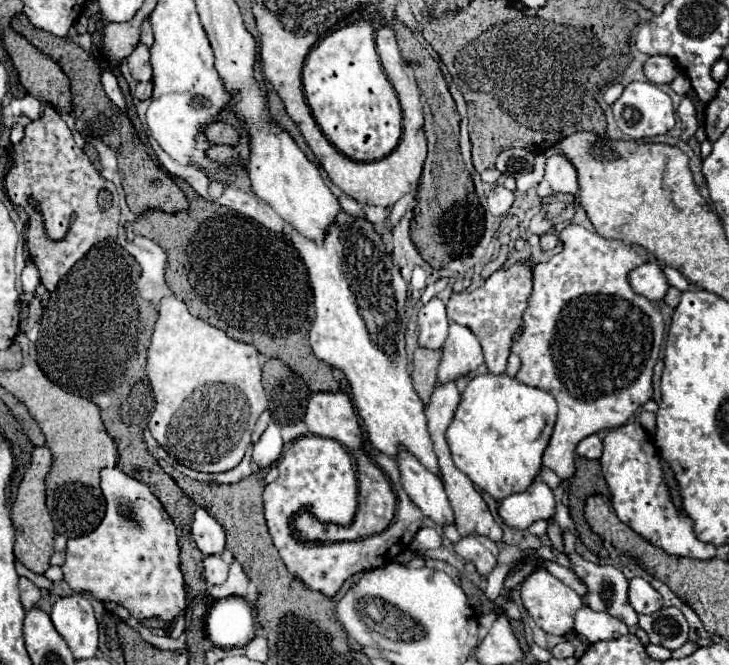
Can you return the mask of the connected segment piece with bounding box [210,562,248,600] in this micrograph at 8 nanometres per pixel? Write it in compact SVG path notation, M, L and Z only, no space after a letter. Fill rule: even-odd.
M232 562L228 580L220 586L214 586L210 596L214 600L218 600L218 598L224 598L224 596L246 596L246 592L248 592L248 576L244 574L244 570L238 562Z

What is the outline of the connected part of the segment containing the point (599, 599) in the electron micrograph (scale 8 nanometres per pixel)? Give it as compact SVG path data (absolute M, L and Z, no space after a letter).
M564 530L564 534L562 534L562 538L564 538L564 546L566 546L566 552L568 552L568 556L570 556L570 560L572 560L572 570L580 576L580 580L588 586L588 594L586 594L586 598L584 600L588 600L588 606L592 608L592 610L600 610L600 612L608 612L610 616L614 616L614 618L618 618L618 620L622 620L626 626L636 626L638 624L638 614L636 614L636 610L630 606L630 602L628 602L628 594L626 594L626 590L628 590L628 580L624 578L624 574L618 570L618 568L614 568L614 566L598 566L598 564L592 564L592 562L588 562L588 560L584 560L582 556L578 556L576 552L574 552L574 542L572 542L572 532L570 530Z

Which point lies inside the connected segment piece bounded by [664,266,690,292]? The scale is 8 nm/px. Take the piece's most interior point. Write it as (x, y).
(676, 279)

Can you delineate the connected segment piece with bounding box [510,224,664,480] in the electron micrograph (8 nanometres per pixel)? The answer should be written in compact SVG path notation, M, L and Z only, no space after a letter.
M574 224L560 232L560 240L562 250L558 254L548 262L532 266L534 288L522 314L522 330L514 334L510 350L522 360L516 378L522 384L546 390L558 404L556 426L542 462L566 480L574 474L574 450L582 438L622 426L638 410L630 388L646 368L648 358L660 354L664 318L648 298L636 294L630 286L630 272L646 262L636 246L622 240L606 240Z

